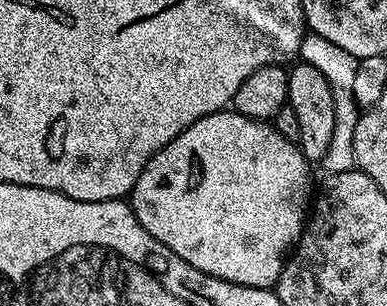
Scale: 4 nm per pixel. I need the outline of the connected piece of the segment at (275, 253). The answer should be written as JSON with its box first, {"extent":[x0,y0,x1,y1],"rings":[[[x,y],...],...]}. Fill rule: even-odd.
{"extent":[130,110,314,288],"rings":[[[235,110],[215,112],[206,118],[198,118],[194,126],[182,130],[178,138],[174,138],[165,148],[158,150],[146,162],[142,174],[138,174],[138,182],[130,193],[130,207],[137,225],[140,224],[149,232],[152,240],[162,242],[162,246],[169,248],[178,258],[182,258],[190,266],[194,266],[199,272],[213,276],[219,280],[225,280],[231,284],[241,284],[247,288],[272,288],[276,279],[282,274],[286,257],[295,249],[297,240],[304,232],[306,217],[310,212],[310,201],[314,196],[314,184],[312,188],[312,172],[310,161],[300,153],[299,144],[290,142],[278,134],[278,130],[271,123],[263,120],[251,120]]]}

